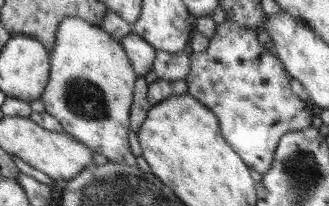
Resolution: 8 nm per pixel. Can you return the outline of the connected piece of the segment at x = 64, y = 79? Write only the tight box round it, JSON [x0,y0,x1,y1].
[41,16,137,165]

